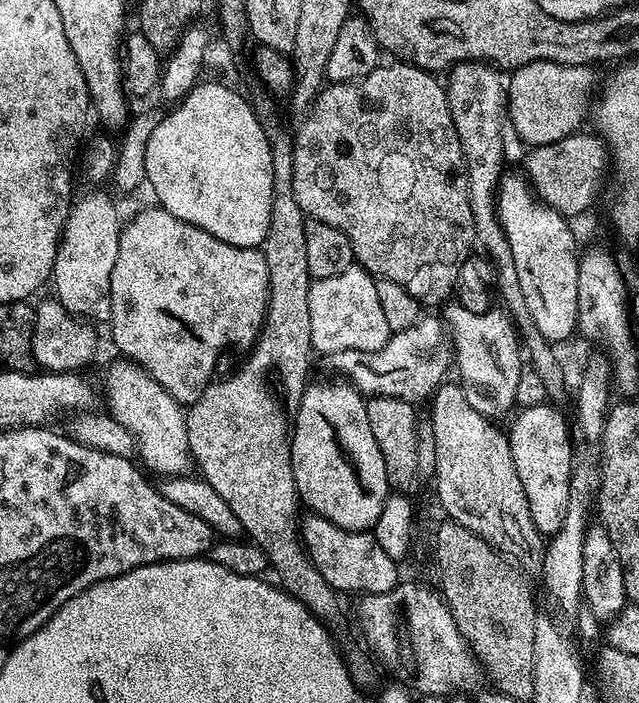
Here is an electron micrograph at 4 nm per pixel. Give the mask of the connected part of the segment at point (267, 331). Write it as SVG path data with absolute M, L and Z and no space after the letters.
M271 99L268 100L255 101L254 104L256 115L260 117L260 124L264 127L264 133L270 142L270 154L272 155L272 161L274 162L274 190L272 192L272 205L270 206L270 226L266 230L266 238L262 245L266 270L268 271L268 313L264 315L264 325L260 327L260 334L256 338L256 343L251 345L249 352L252 353L249 354L248 361L246 361L233 376L228 376L225 380L217 379L215 382L209 384L208 389L205 390L205 392L203 392L203 394L200 395L187 409L184 421L186 422L186 434L188 435L188 451L191 459L194 461L195 467L196 464L200 467L200 469L198 469L199 475L222 496L227 506L230 506L230 510L237 515L243 531L246 533L247 539L253 540L255 544L262 546L262 550L266 550L269 565L274 570L278 570L278 578L280 579L279 587L283 588L285 592L289 592L291 596L298 597L298 599L319 617L320 620L323 620L325 624L336 629L342 627L344 624L344 612L340 609L340 600L342 600L342 596L335 588L330 587L326 582L326 578L322 578L322 574L316 567L314 567L312 559L309 558L307 552L305 552L300 538L298 531L298 516L296 520L296 504L298 508L298 497L296 495L296 483L294 482L294 470L292 469L290 420L289 417L288 420L284 417L284 412L280 409L287 400L292 400L291 402L299 401L300 396L304 393L306 381L309 379L309 377L307 378L308 363L311 362L312 356L314 357L314 349L312 347L312 335L310 334L310 298L308 297L310 294L310 277L308 275L308 263L306 262L306 226L304 225L306 217L302 209L298 206L298 198L294 198L294 190L292 189L292 183L294 182L294 158L292 157L294 136L291 131L288 133L287 130L280 125L280 120L276 117L275 110L272 109L271 102L273 103L273 101Z

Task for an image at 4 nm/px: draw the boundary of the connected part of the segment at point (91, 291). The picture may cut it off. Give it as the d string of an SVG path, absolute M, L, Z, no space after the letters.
M94 192L82 200L77 199L68 209L68 217L64 223L64 230L60 233L60 245L56 251L56 261L52 267L50 288L53 288L55 299L72 316L83 318L88 322L96 320L107 321L110 317L110 274L114 270L114 262L118 258L118 242L122 219L116 213L112 200L100 192Z

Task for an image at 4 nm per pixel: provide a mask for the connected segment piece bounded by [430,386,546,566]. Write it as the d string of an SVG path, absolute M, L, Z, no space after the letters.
M441 386L431 397L432 428L436 443L436 496L444 507L444 516L478 534L501 556L517 565L543 565L545 537L530 518L530 502L522 490L507 435L495 428L487 416L468 404L463 387Z

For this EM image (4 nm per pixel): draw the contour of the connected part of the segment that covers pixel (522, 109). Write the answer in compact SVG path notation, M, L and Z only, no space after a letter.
M545 60L530 62L515 69L506 80L506 116L511 131L513 128L528 146L558 142L573 132L581 131L583 124L580 123L587 118L588 111L594 108L596 72L595 67L587 64L566 66Z

